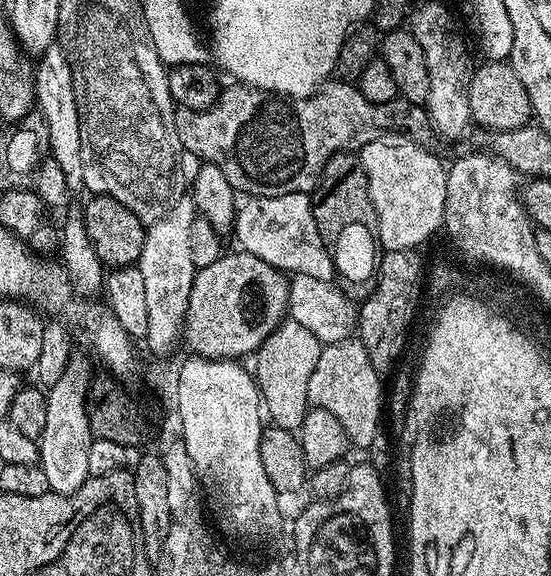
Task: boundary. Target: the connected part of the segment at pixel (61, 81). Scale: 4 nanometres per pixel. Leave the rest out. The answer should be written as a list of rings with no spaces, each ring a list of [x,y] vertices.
[[[57,45],[49,47],[44,54],[37,56],[34,68],[34,98],[37,110],[42,112],[44,121],[48,125],[49,154],[66,174],[66,184],[71,189],[81,188],[84,165],[80,161],[80,113],[72,85],[72,69],[68,65],[68,57],[64,57],[62,48]]]

